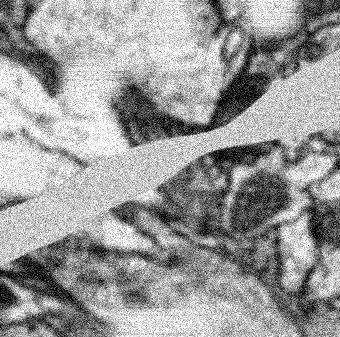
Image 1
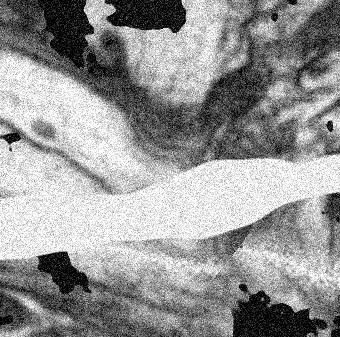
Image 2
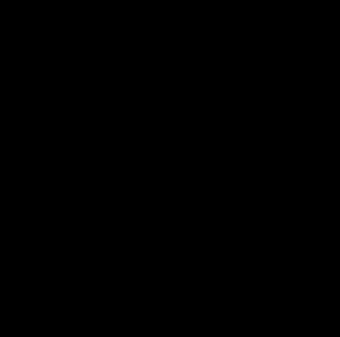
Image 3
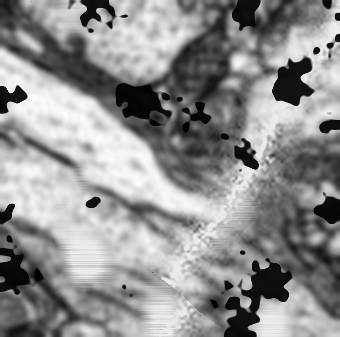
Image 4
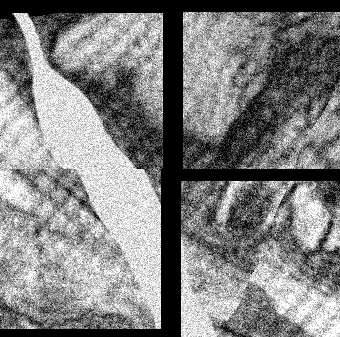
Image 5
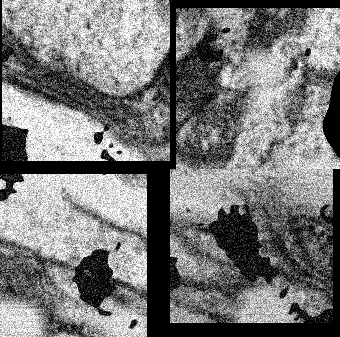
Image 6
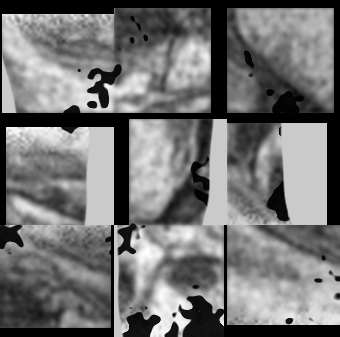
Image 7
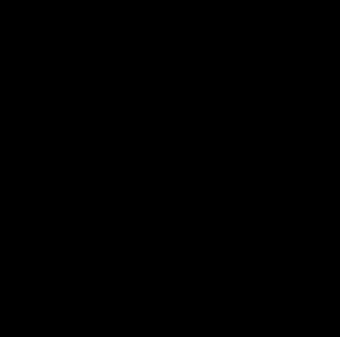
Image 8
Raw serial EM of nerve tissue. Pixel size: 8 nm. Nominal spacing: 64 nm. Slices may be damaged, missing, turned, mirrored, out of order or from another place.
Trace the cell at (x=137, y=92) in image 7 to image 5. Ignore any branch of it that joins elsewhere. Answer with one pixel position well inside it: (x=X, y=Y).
(x=294, y=134)

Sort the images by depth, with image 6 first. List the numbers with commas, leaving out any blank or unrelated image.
6, 4, 2, 1, 5, 7

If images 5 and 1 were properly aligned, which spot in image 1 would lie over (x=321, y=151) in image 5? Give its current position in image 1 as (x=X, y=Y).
(x=304, y=191)

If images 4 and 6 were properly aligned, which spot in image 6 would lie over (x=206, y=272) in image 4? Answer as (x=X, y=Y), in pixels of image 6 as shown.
(x=207, y=289)

